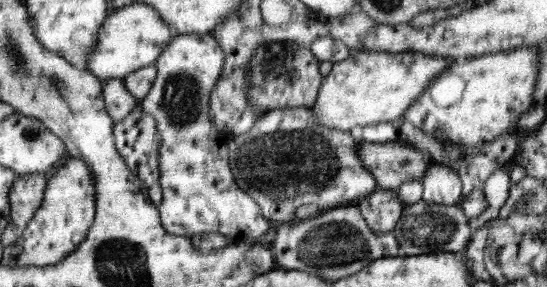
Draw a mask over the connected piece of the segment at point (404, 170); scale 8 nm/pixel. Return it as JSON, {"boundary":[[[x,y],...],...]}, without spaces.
{"boundary":[[[402,140],[386,143],[358,141],[363,165],[373,173],[381,190],[398,192],[402,183],[422,180],[427,167],[435,163],[428,152],[421,152]]]}

